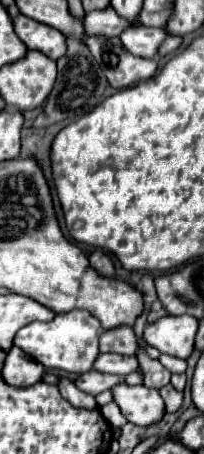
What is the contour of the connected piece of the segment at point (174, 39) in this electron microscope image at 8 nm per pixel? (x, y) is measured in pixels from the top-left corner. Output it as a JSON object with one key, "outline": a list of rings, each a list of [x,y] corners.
{"outline":[[[170,35],[164,43],[162,43],[162,51],[160,51],[160,55],[164,57],[164,55],[168,55],[168,53],[174,53],[178,47],[182,45],[182,37],[178,37],[178,35]]]}

